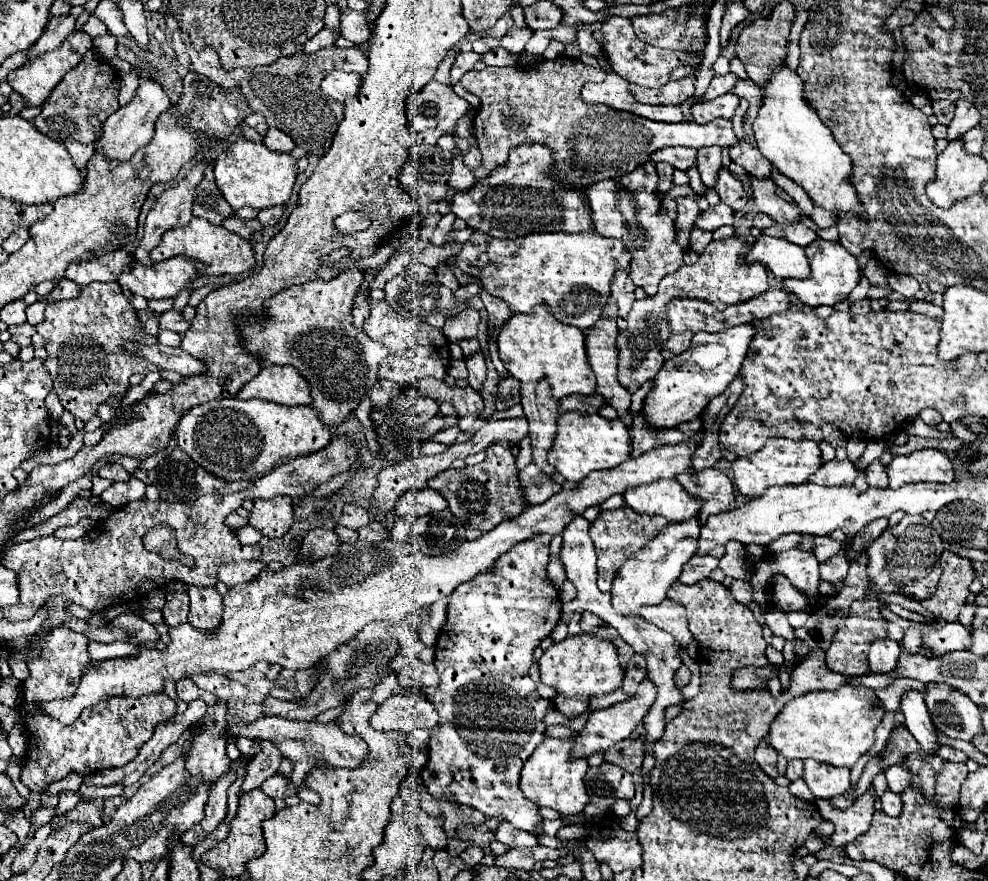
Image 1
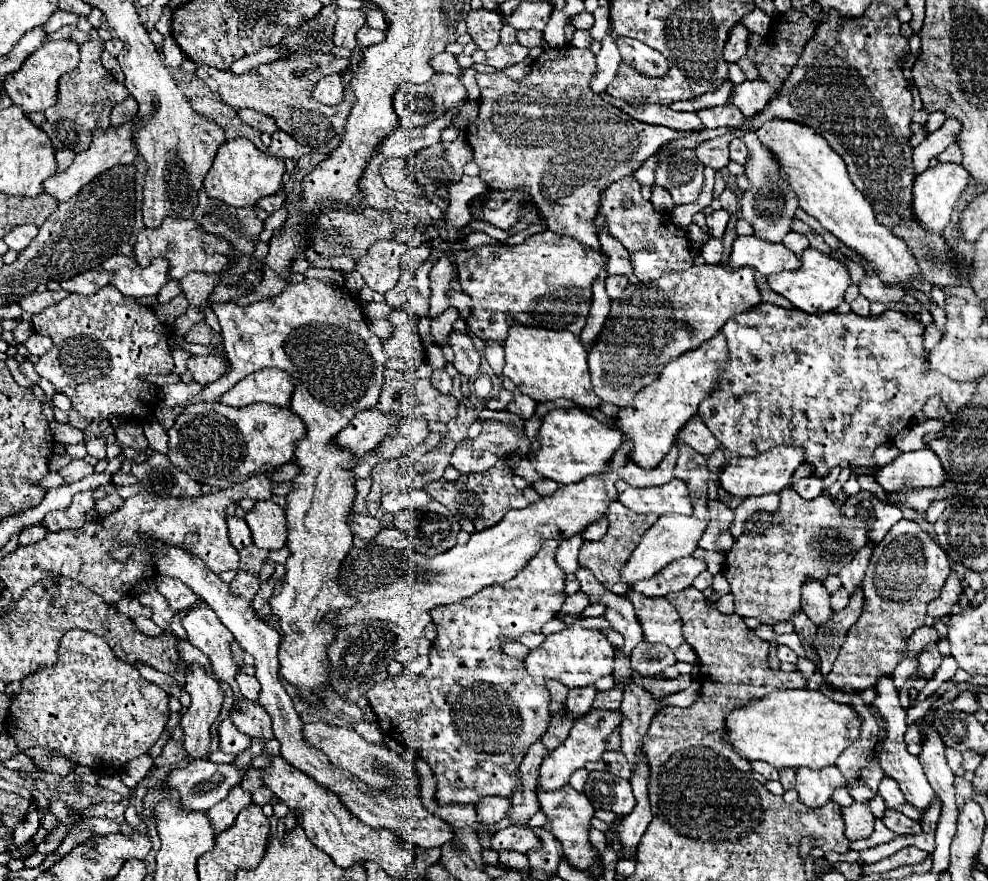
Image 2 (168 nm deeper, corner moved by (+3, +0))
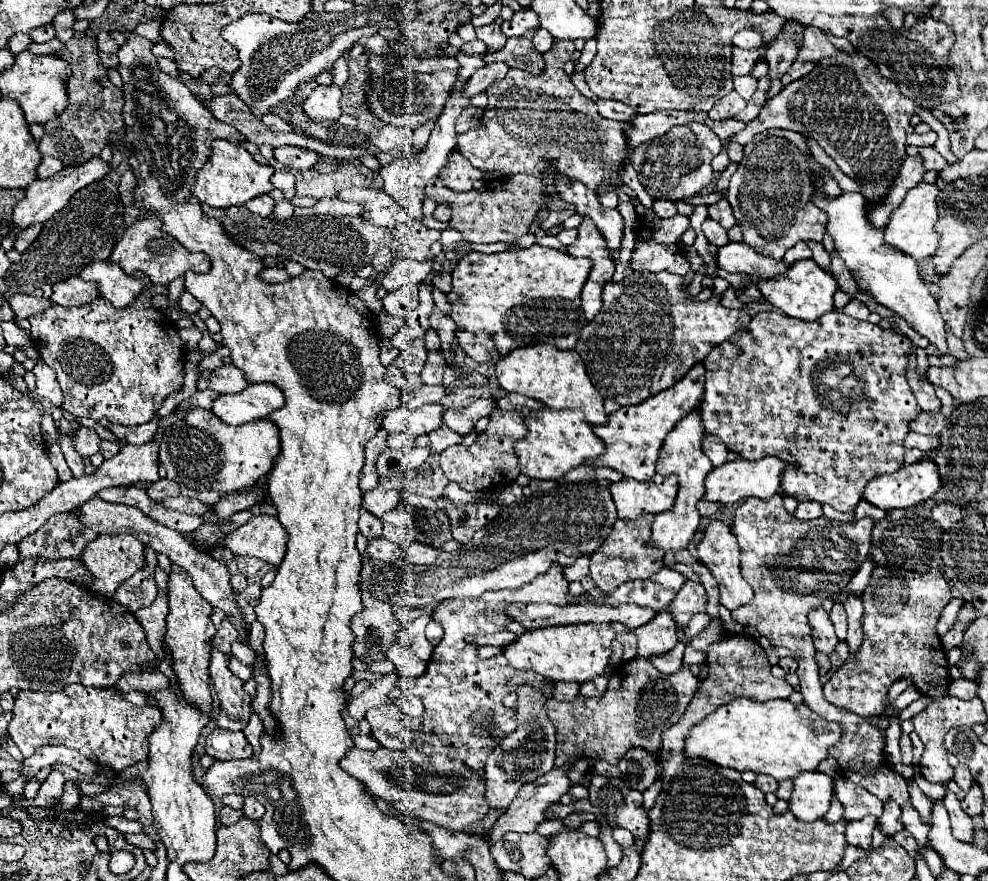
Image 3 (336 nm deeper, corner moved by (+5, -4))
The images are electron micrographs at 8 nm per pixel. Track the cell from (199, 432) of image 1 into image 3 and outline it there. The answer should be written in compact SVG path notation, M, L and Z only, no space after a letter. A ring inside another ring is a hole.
M194 407L190 409L184 417L180 417L172 427L166 427L162 431L162 441L160 441L160 453L158 459L168 471L168 479L180 483L182 487L194 489L194 491L238 491L238 489L248 489L256 485L268 471L272 469L276 457L280 453L280 429L270 421L270 419L256 419L240 427L224 425L212 411Z

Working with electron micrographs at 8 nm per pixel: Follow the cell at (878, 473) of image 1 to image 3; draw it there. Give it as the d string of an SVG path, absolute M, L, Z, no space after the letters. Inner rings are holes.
M862 499L862 501L860 501L858 505L856 505L854 513L856 513L856 519L862 519L862 517L872 517L872 519L884 519L884 515L886 515L886 511L884 511L884 509L872 507L872 503L868 503L866 499Z

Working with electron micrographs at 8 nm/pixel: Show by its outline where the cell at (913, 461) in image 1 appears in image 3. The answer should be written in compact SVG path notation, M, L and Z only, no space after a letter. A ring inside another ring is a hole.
M924 457L912 465L904 465L900 467L898 471L894 473L888 473L888 475L878 475L876 479L870 479L870 483L866 485L864 489L864 499L880 509L904 509L904 507L912 507L912 505L918 505L926 499L930 499L932 495L938 493L940 489L940 475L938 475L938 467L932 459Z

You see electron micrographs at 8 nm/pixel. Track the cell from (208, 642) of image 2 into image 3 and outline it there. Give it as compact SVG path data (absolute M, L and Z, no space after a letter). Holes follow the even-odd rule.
M210 641L210 679L214 683L214 689L220 699L220 715L216 719L218 727L228 731L242 731L244 723L248 723L250 715L250 703L252 697L244 691L244 683L230 671L228 667L230 655L220 651Z

